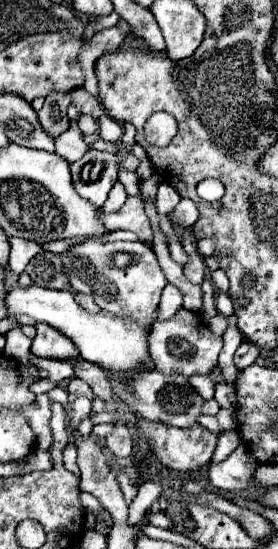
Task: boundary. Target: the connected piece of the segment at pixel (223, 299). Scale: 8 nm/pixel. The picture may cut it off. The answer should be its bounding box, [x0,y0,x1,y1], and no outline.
[217,291,233,317]

